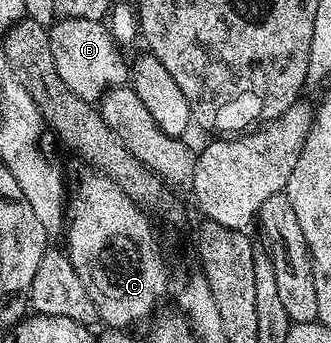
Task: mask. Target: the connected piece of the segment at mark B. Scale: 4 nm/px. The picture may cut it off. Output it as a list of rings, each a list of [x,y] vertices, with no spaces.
[[[62,19],[49,26],[49,30],[56,71],[60,71],[60,79],[64,79],[64,83],[68,83],[80,99],[98,103],[109,89],[121,89],[127,84],[132,73],[131,66],[126,66],[123,50],[102,21]]]

